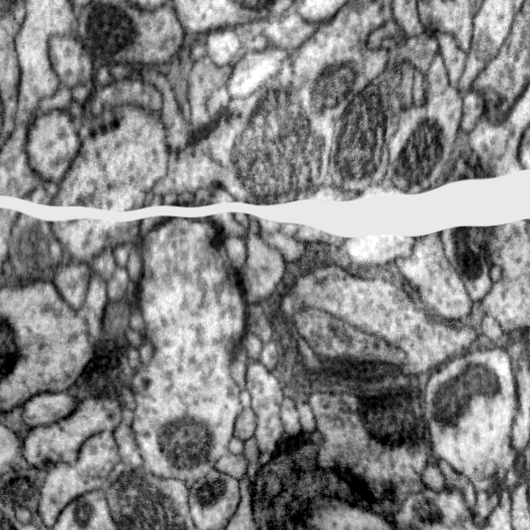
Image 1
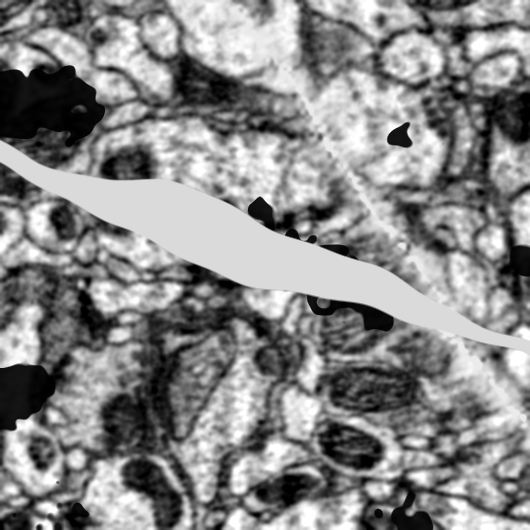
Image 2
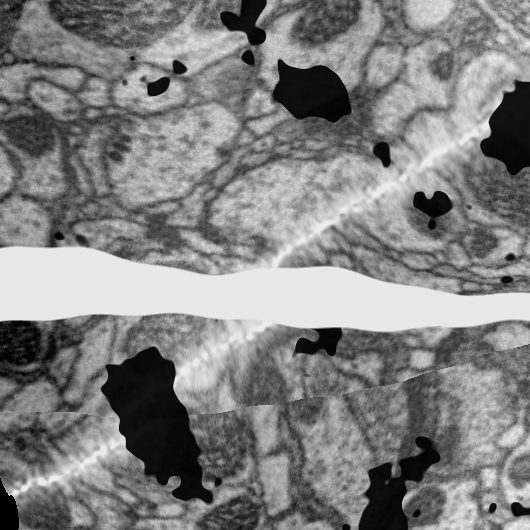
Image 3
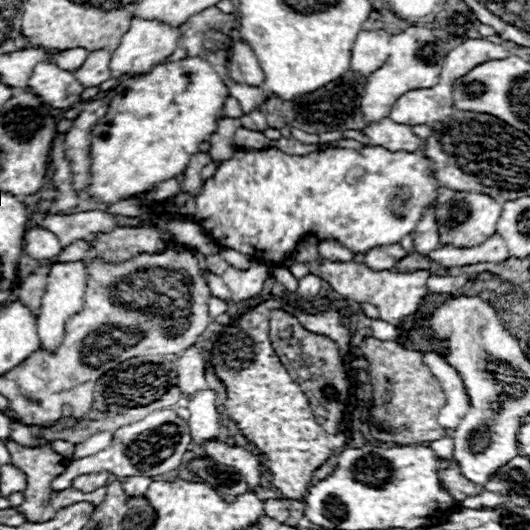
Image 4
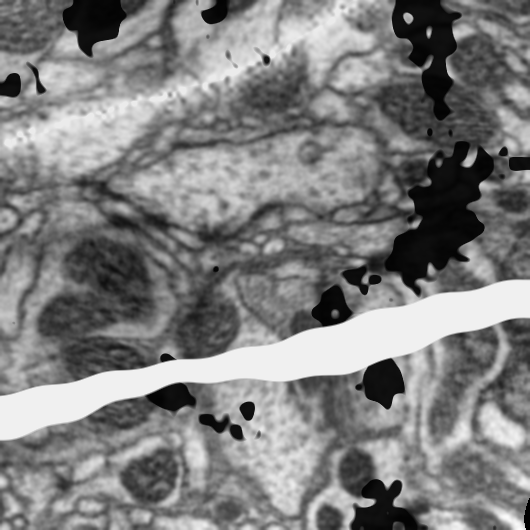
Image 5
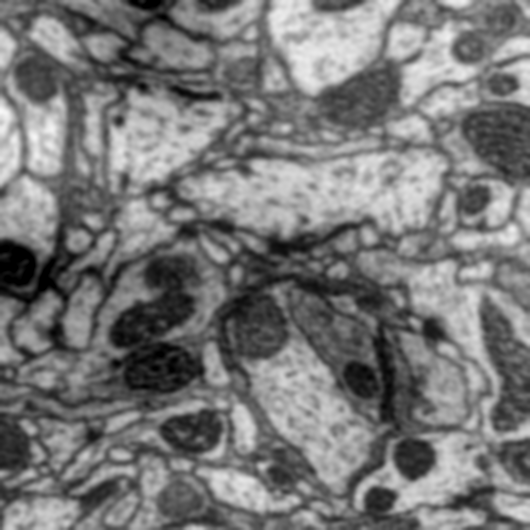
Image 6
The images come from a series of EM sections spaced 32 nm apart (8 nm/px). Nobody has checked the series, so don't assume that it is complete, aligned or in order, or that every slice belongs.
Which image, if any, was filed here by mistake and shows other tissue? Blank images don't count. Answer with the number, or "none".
none

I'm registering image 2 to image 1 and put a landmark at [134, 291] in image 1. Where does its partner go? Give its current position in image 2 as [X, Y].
[277, 124]

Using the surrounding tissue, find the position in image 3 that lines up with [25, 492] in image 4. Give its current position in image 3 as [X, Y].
[91, 529]

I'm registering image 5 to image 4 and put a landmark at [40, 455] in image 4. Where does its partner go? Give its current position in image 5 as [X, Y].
[39, 479]

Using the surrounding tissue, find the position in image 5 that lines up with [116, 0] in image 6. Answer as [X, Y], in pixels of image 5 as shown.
[9, 55]

